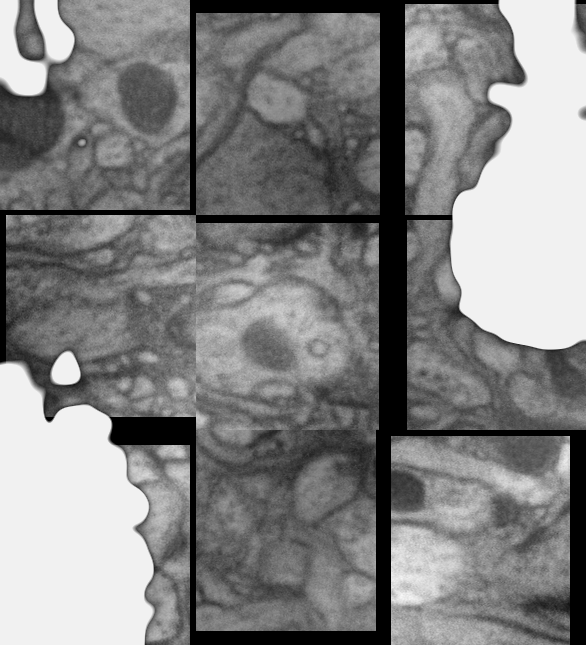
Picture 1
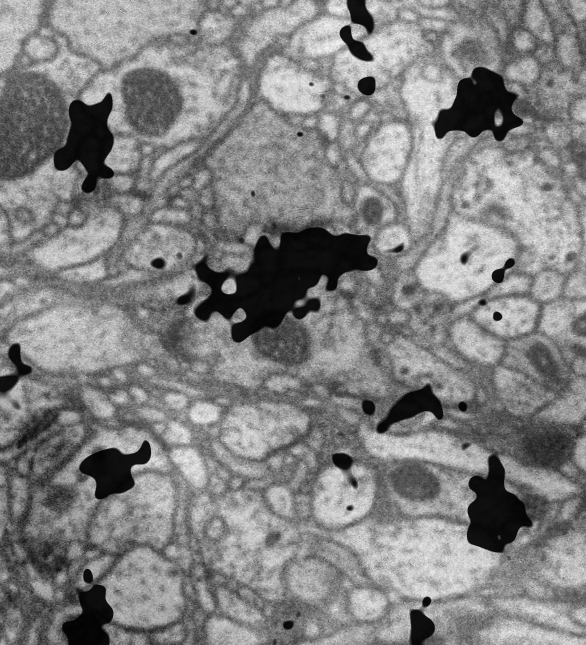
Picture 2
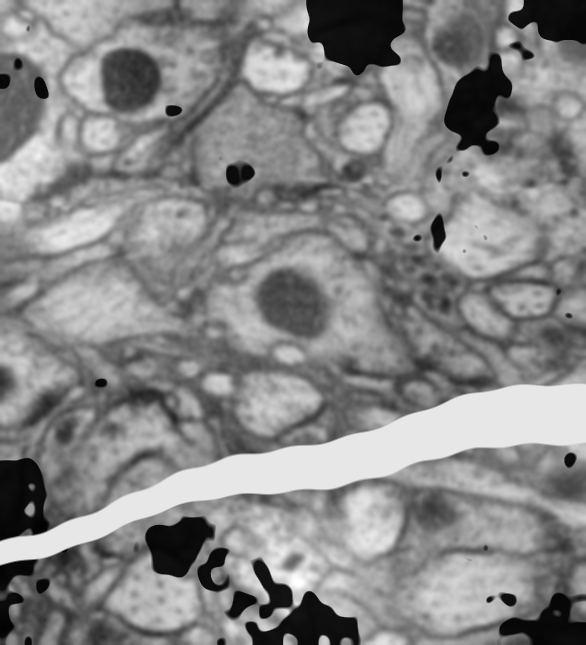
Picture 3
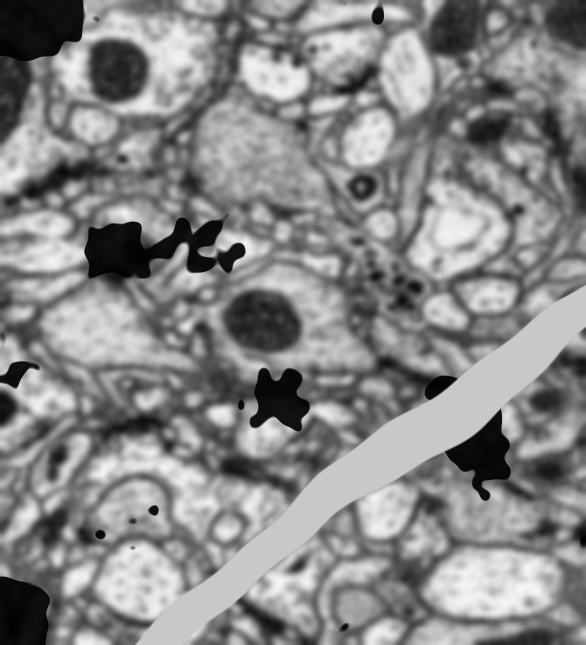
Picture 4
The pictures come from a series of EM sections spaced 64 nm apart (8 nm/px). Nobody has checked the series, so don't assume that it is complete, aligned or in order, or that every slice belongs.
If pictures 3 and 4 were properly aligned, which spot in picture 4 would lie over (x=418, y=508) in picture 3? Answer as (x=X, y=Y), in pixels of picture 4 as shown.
(x=427, y=504)

